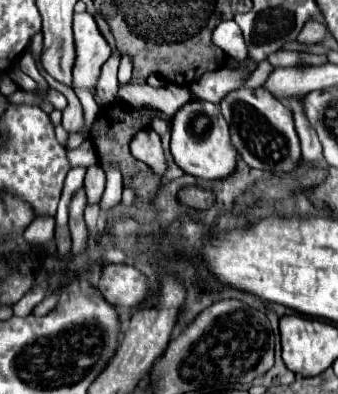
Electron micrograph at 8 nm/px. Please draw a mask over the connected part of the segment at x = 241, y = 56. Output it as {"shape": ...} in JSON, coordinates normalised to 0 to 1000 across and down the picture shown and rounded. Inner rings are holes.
{"shape":[[[666,51],[654,56],[624,91],[630,112],[648,117],[672,142],[701,147],[701,152],[725,152],[731,147],[731,122],[725,122],[725,102],[713,76],[701,71],[701,61],[689,51]]]}

